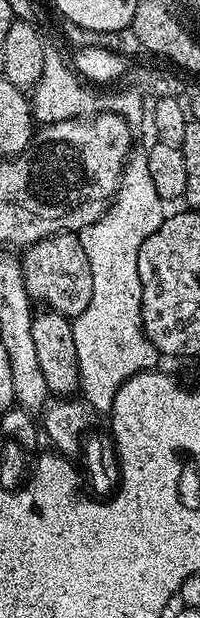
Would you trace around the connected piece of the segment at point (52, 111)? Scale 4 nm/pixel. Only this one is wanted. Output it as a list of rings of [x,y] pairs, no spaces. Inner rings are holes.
[[[53,47],[47,49],[45,67],[41,71],[41,79],[35,84],[30,94],[31,111],[36,122],[51,125],[55,121],[74,121],[86,119],[100,111],[118,113],[128,122],[134,123],[143,113],[144,98],[135,93],[94,93],[90,84]],[[64,59],[64,62],[63,62]],[[143,100],[143,101],[142,101]]]

